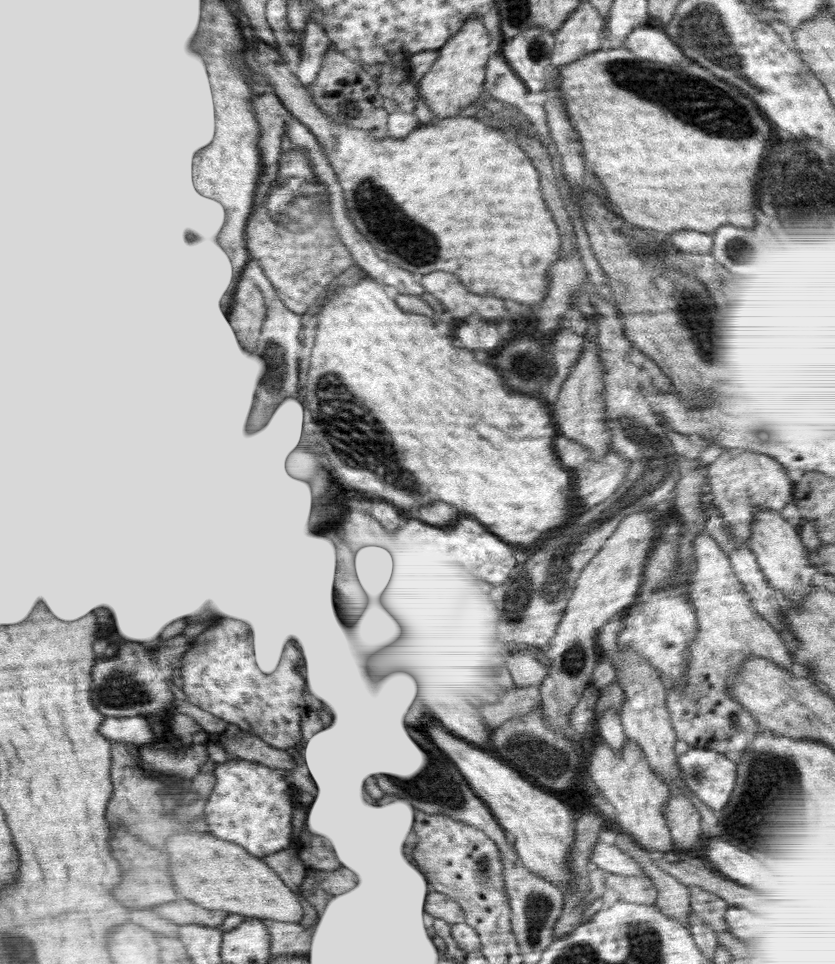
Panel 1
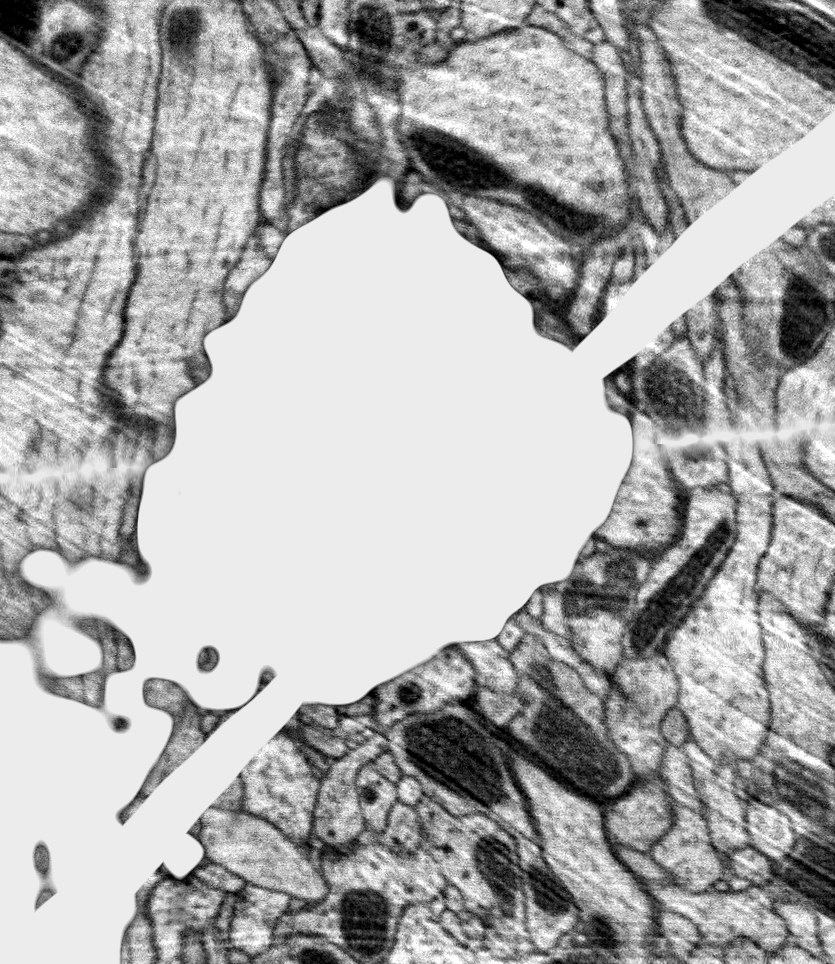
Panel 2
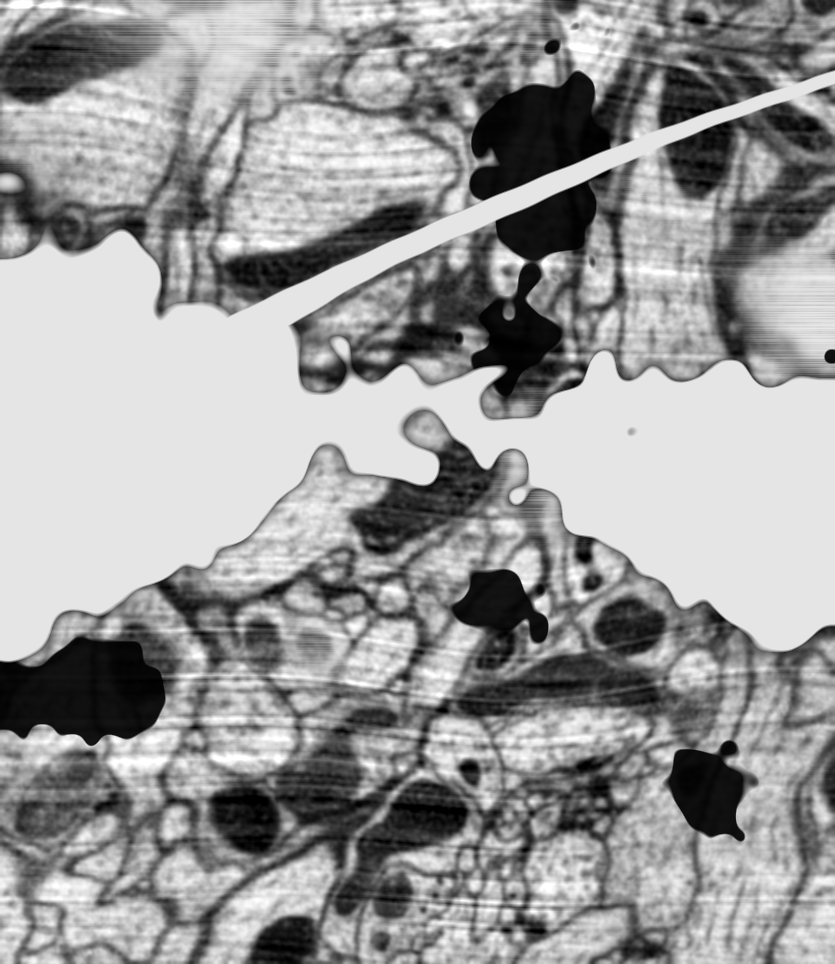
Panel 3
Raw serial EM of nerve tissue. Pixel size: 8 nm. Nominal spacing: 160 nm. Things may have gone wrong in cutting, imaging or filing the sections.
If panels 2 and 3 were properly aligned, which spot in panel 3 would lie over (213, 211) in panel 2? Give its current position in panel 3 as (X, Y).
(657, 312)

